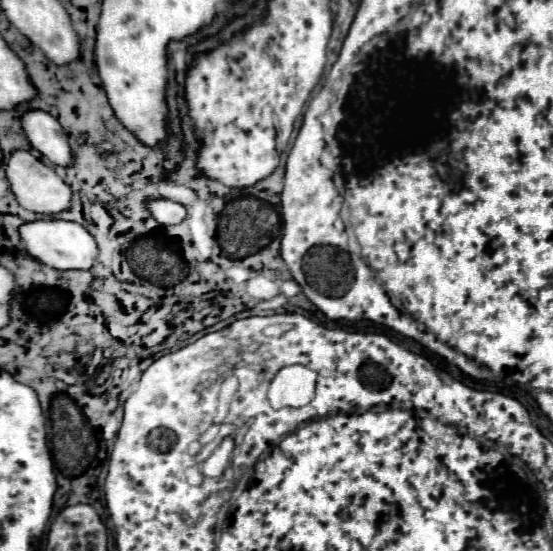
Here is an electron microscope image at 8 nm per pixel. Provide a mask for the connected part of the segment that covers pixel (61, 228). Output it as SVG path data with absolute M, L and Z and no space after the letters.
M37 220L23 224L19 228L21 240L27 248L27 252L41 260L43 264L57 268L57 270L89 270L95 264L95 258L99 254L99 246L93 238L93 234L75 222L63 222L63 220Z

